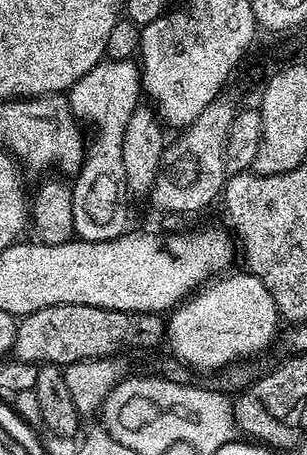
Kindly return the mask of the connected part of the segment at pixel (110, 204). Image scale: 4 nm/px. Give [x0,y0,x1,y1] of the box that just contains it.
[68,62,144,242]

